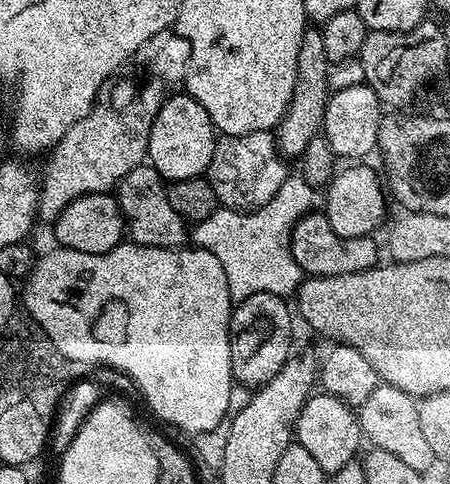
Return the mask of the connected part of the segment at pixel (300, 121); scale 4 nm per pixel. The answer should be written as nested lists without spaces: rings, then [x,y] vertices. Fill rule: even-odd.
[[[316,26],[305,27],[302,34],[302,46],[298,50],[298,74],[294,82],[294,94],[290,98],[288,109],[284,111],[284,117],[274,129],[276,147],[279,148],[281,156],[285,158],[303,157],[306,146],[310,146],[310,142],[314,142],[314,138],[321,135],[330,95],[329,67],[321,29]]]

